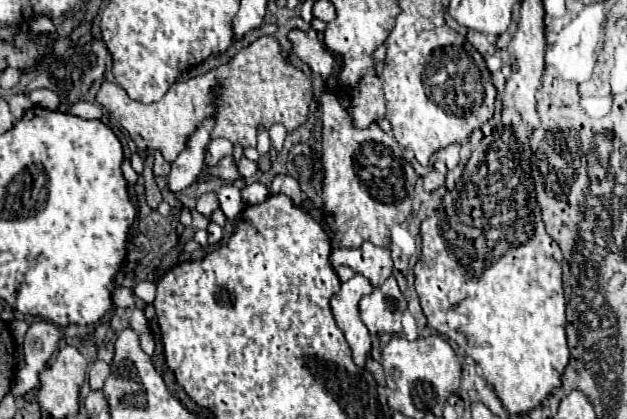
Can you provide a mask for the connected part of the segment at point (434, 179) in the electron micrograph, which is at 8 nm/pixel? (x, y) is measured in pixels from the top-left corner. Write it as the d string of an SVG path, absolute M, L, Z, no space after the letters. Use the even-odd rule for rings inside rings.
M436 161L432 171L424 177L424 189L426 191L434 191L436 187L440 187L445 182L447 167L442 161Z

